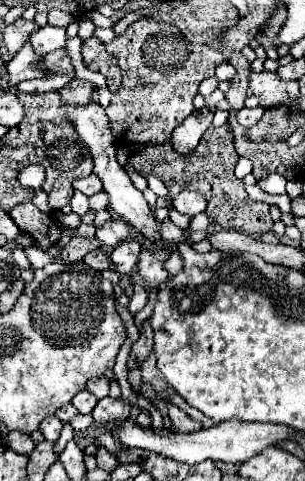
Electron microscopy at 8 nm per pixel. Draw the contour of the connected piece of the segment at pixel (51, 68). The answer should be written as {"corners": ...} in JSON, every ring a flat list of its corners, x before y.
{"corners":[[64,48,46,54,42,58,42,64,44,64,44,70,48,74,70,74,70,76,74,76,74,66,72,66]]}

